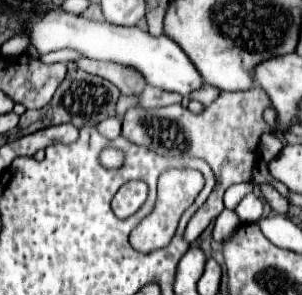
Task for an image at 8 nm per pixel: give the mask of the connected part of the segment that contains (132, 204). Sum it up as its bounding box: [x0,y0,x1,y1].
[113,181,147,219]

